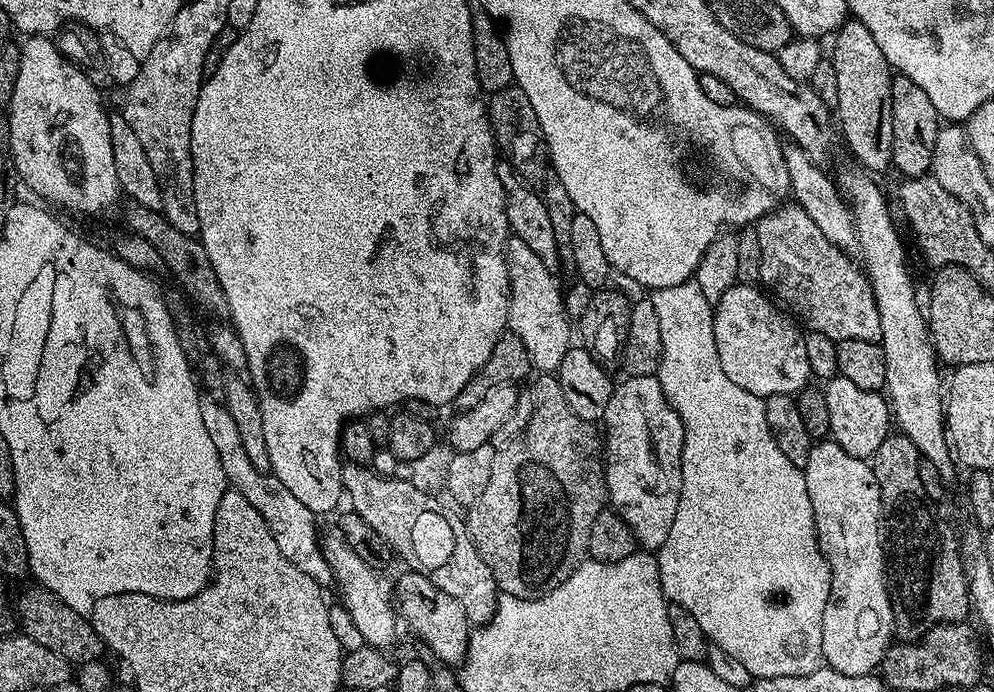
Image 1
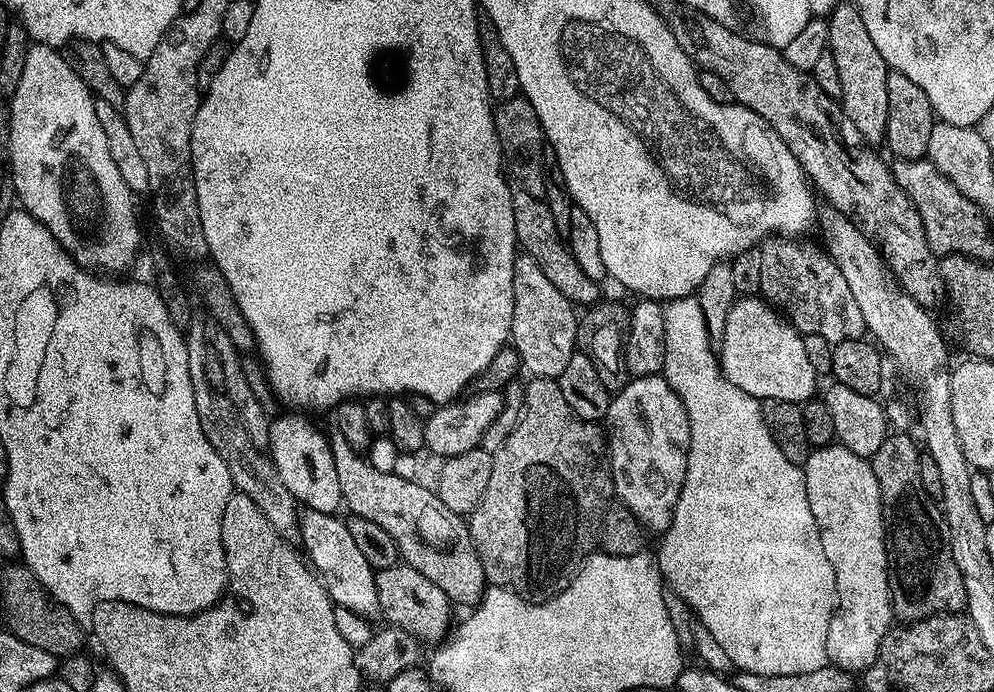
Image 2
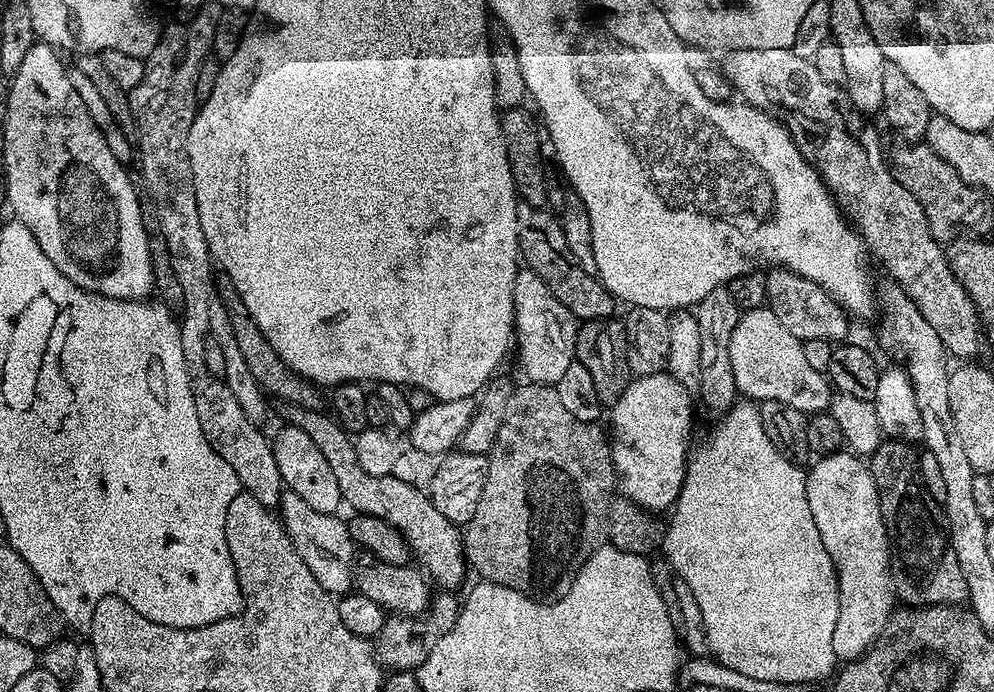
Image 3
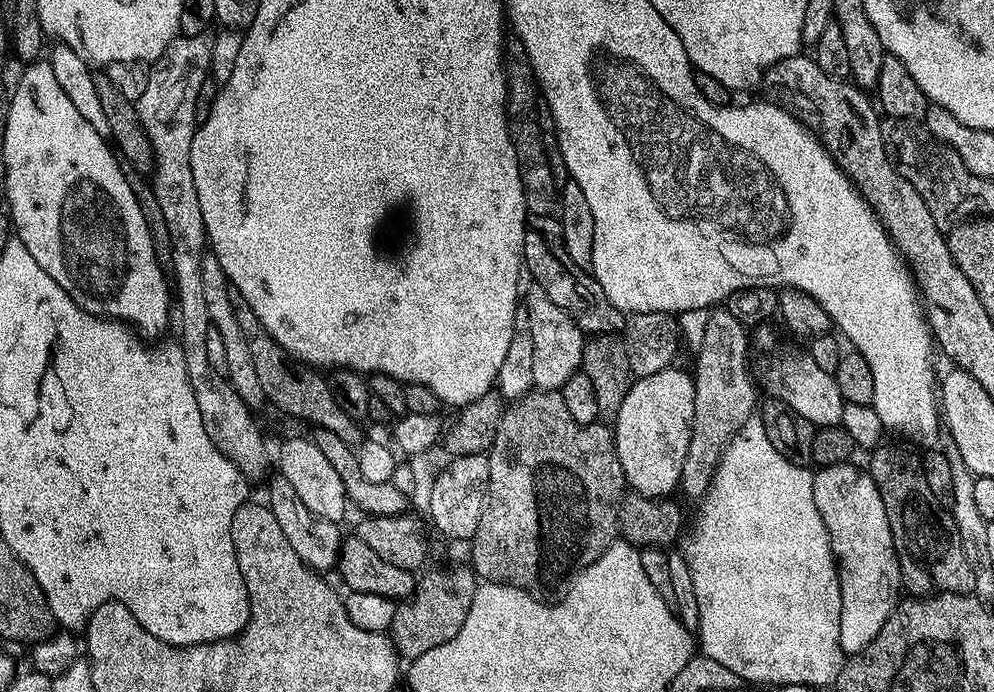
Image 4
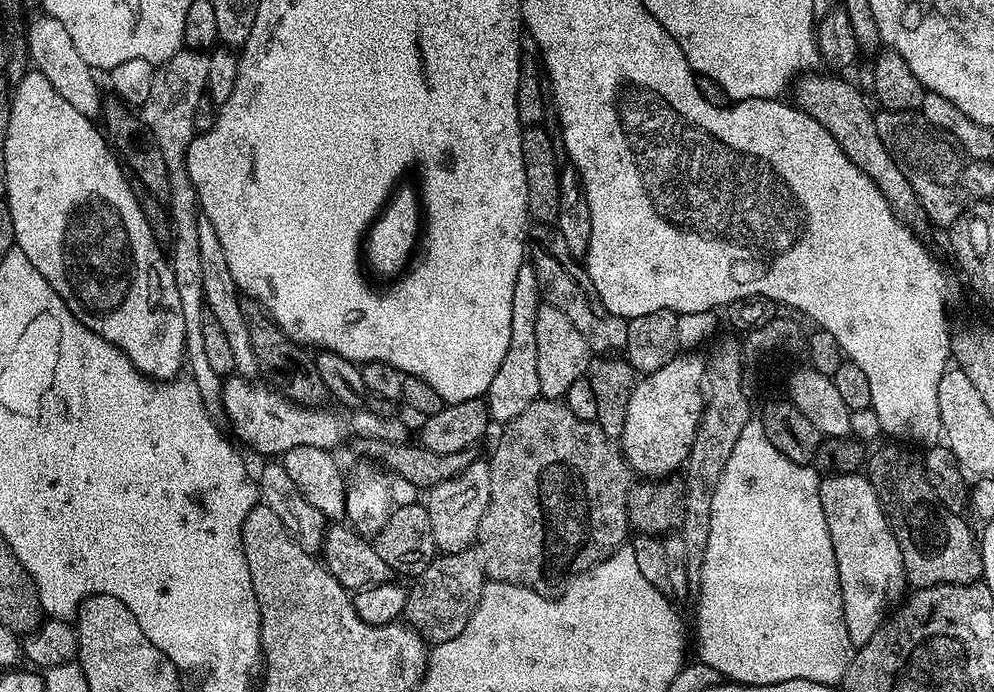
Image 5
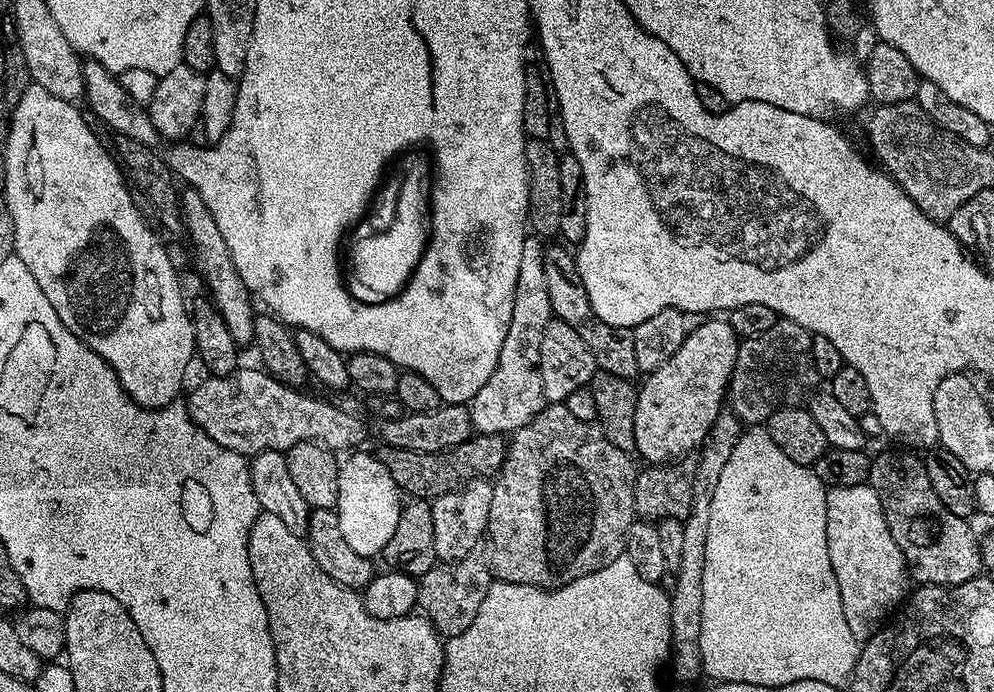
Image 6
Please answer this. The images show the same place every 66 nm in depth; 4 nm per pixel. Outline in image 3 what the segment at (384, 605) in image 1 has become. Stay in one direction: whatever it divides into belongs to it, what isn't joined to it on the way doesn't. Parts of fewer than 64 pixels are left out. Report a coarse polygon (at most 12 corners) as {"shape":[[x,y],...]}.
{"shape":[[287,490],[278,515],[298,558],[336,598],[358,549],[339,515]]}

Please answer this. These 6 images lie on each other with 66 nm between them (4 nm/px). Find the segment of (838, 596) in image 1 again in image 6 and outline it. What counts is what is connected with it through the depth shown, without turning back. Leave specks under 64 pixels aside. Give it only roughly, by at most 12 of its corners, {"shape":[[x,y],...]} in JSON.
{"shape":[[868,483],[828,488],[846,626],[869,640],[910,577]]}

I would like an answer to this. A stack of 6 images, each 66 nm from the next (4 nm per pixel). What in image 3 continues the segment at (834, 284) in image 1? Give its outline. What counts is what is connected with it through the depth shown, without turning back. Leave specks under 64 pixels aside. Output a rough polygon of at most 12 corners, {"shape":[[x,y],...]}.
{"shape":[[789,268],[765,275],[767,307],[794,338],[840,342],[849,313]]}

